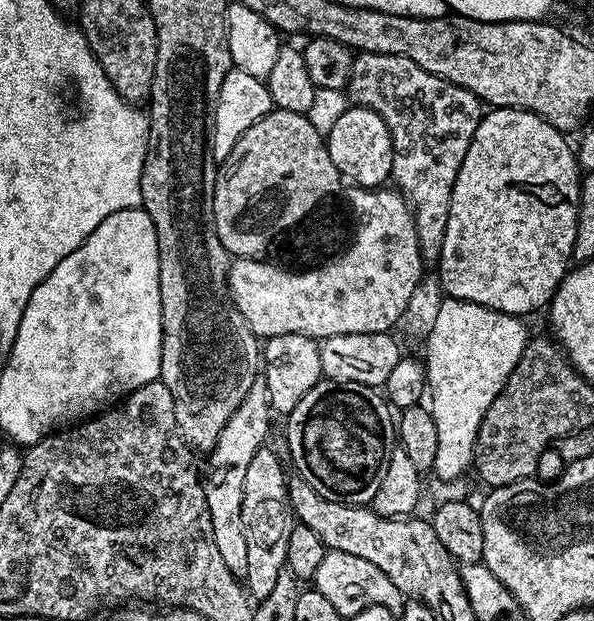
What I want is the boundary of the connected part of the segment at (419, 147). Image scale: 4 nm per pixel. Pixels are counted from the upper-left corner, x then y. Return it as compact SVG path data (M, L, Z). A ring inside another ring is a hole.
M360 53L353 58L346 94L355 106L374 109L374 113L378 113L382 121L386 121L386 129L390 129L392 138L391 182L395 190L403 195L408 206L412 208L414 225L420 242L420 256L426 261L439 260L442 241L446 237L446 217L450 213L450 197L454 189L454 181L466 157L466 149L470 149L474 129L478 129L482 118L480 98L470 93L470 89L462 89L462 85L454 85L414 65L414 61L406 57L374 53Z

